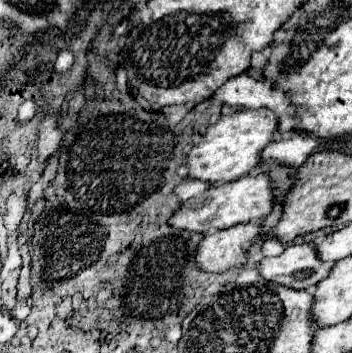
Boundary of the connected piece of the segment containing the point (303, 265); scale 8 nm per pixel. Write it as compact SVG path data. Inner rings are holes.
M312 242L288 246L280 256L264 258L258 268L262 278L296 290L316 286L332 270L320 260Z

